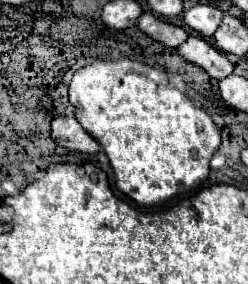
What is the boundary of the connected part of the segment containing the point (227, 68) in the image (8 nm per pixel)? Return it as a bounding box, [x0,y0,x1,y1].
[176,35,232,79]

